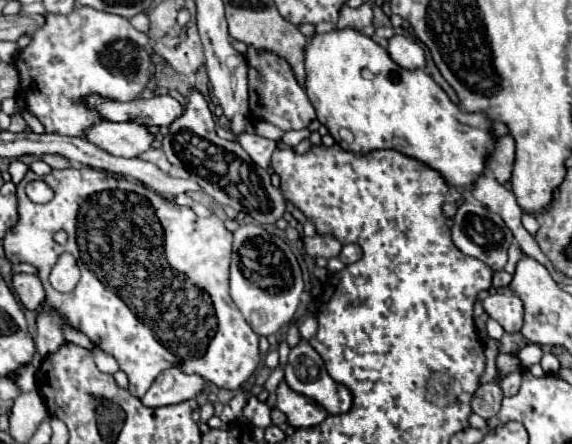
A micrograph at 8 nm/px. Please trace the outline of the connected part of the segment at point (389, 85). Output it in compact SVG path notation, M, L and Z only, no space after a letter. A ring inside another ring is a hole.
M350 27L332 29L328 33L316 33L304 49L304 63L306 63L306 85L304 85L306 95L316 109L318 121L328 127L330 135L342 149L352 153L396 149L440 171L450 187L472 189L472 183L484 171L486 155L494 145L490 121L482 113L462 113L430 75L426 75L422 69L408 71L404 67L398 67L384 47L380 47L374 39L370 39L362 31ZM340 129L352 131L354 141L346 143L340 137Z

